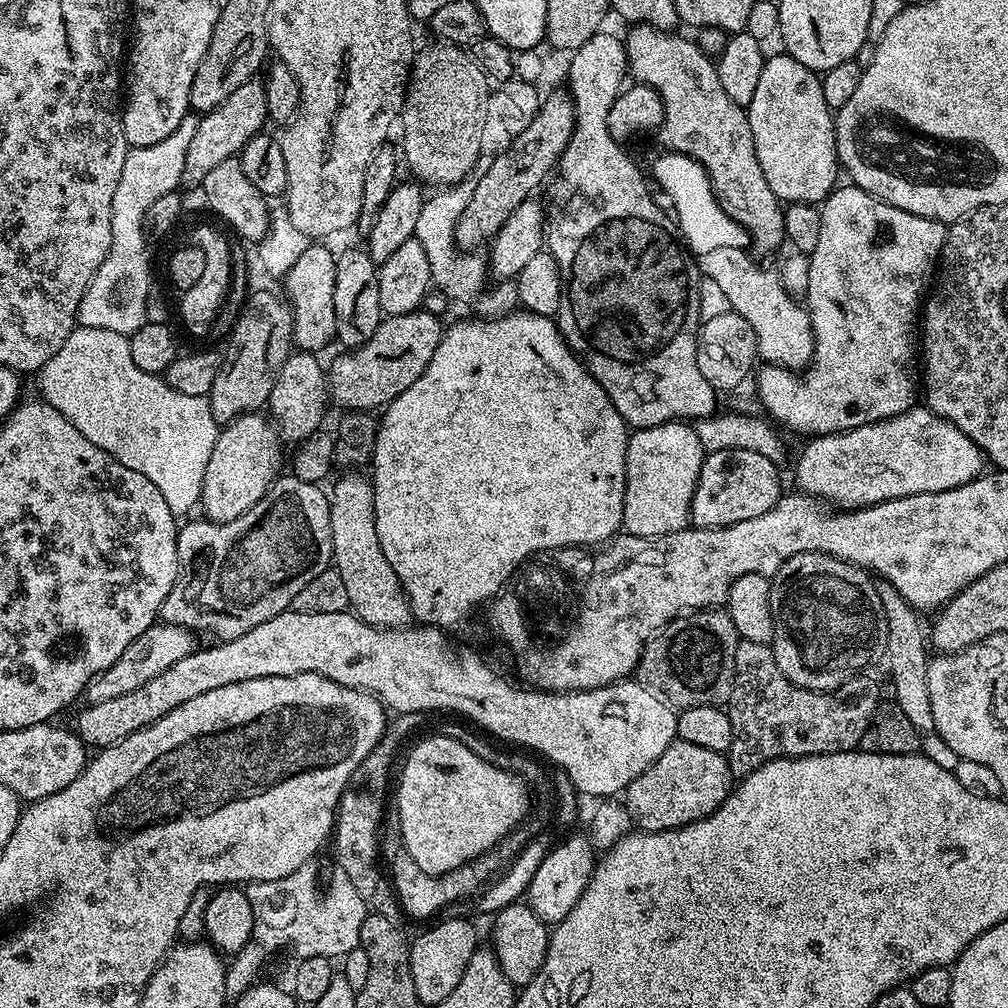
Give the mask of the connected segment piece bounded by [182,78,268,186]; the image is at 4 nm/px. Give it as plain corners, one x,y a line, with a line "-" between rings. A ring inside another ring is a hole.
253,78
242,82
242,86
238,86
238,90
230,94
230,98
226,98
226,102
200,116
198,130
194,130
194,138
190,141
190,146
186,146
183,183
203,185
206,174
210,174
214,166
239,157
246,142
250,142
252,136
257,136
262,131
267,120
266,90
263,79

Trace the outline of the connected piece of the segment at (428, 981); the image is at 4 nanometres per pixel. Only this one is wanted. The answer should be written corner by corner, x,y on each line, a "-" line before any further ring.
441,919
439,922
441,924
436,924
433,928
428,928
420,937
413,939
410,944
410,974
414,974
414,990
418,994
421,1005
424,1006
434,1006
438,1002
442,1002
442,998
446,998
446,994
450,994
450,990
454,990
454,986
458,986
458,981
462,979
462,973
466,970
466,966
470,963
470,958
476,952
478,947
478,941
476,941
476,932
472,929
472,924
468,920
444,920

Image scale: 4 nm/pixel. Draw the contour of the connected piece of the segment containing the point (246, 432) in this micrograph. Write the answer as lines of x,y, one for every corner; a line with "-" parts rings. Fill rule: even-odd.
264,414
240,416
217,431
210,462
206,462
199,502
199,507
204,508
203,515
214,524
225,524
250,510
278,479
282,441
271,419
260,415

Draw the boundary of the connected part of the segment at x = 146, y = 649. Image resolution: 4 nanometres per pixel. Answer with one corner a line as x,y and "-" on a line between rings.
157,622
152,624
126,650
122,650
118,660
106,670
102,670
95,678
88,683
86,689
86,700
89,704
106,702
109,698
118,698
121,694
128,694
130,690
138,690
150,682
158,674
170,670
174,662
186,658
191,652
195,652
198,641
195,640
193,629
183,628
180,624
165,624

